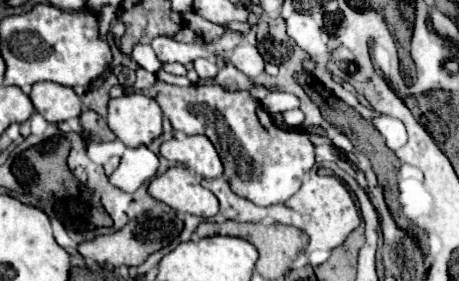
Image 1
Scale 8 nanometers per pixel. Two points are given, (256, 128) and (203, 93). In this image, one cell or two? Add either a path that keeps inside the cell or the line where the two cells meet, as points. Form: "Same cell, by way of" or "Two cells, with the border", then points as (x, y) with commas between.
Same cell, by way of (235, 96)

